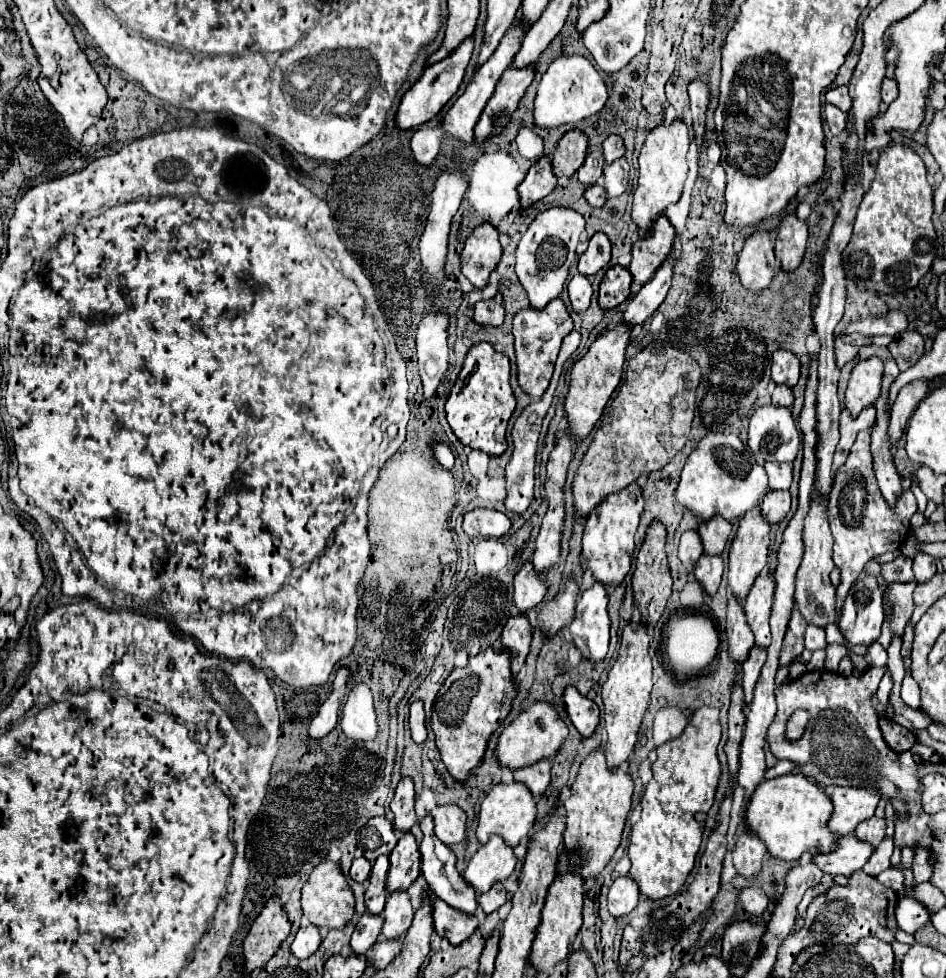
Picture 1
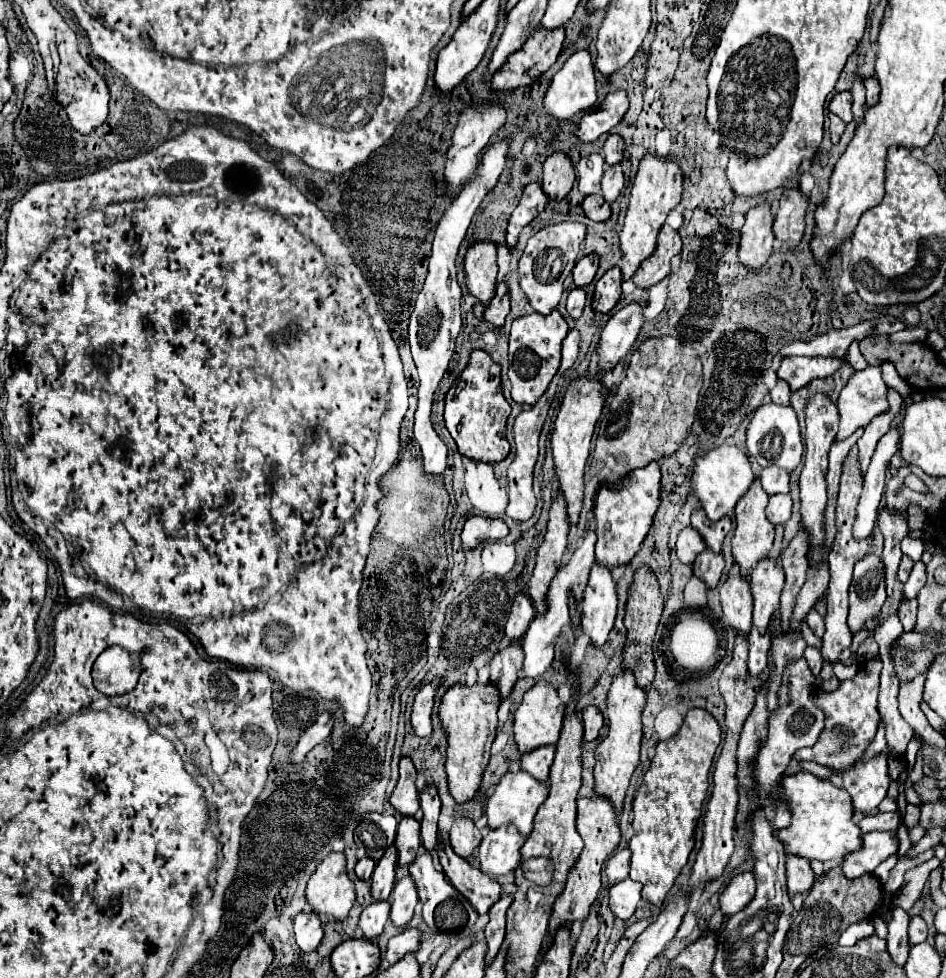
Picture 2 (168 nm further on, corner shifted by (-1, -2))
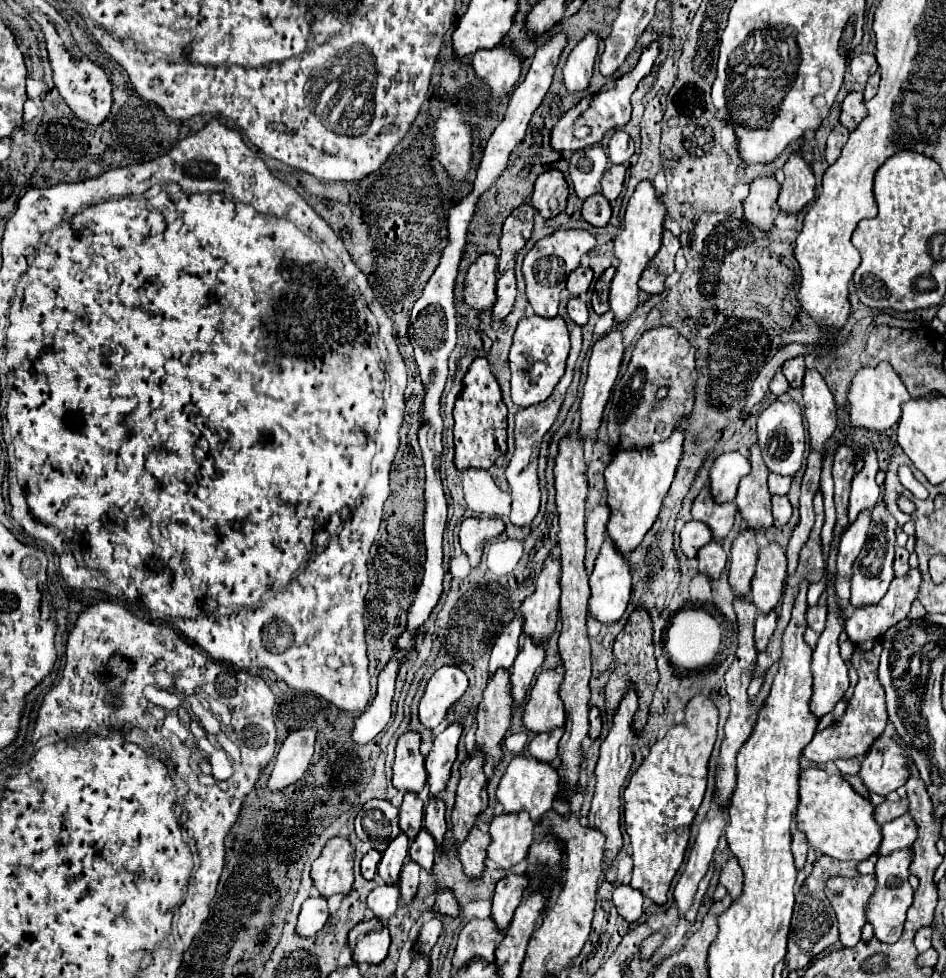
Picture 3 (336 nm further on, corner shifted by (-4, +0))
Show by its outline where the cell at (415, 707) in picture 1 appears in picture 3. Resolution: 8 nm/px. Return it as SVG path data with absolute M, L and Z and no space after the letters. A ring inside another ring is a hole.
M454 665L440 667L426 685L418 705L418 715L424 727L436 729L444 719L448 707L456 703L468 687L468 677Z

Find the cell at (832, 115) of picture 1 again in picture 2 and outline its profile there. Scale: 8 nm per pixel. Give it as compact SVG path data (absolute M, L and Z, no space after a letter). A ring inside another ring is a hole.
M829 113L829 121L831 121L831 141L839 143L841 135L843 135L843 129L845 129L845 123L833 113Z

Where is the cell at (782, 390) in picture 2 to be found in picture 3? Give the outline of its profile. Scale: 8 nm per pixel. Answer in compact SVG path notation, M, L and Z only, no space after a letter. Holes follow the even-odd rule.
M776 373L774 375L774 379L770 381L770 391L776 395L776 397L780 397L780 395L784 395L786 391L788 391L788 381L786 381L786 377L782 375L782 373Z

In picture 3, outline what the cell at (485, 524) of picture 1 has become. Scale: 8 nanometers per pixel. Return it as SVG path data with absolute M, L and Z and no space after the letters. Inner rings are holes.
M468 517L460 525L460 545L464 553L470 559L470 565L476 567L482 557L482 545L498 535L502 535L506 529L502 519L480 519L480 517Z

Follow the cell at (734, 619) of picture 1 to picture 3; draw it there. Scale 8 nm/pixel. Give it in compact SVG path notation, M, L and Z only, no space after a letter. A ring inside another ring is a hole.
M746 529L734 539L732 551L730 551L728 579L730 579L734 597L746 599L750 595L750 581L754 577L756 559L758 559L758 545L754 539L754 531Z

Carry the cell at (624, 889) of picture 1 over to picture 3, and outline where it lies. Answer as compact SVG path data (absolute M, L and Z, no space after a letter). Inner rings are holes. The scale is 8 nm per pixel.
M618 885L614 889L614 905L616 905L618 913L630 923L640 919L642 901L644 901L642 893L638 889L632 889L630 885Z

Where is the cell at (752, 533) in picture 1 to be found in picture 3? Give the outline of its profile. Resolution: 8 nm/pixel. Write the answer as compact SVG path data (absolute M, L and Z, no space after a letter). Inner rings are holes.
M754 445L750 449L750 465L752 465L752 471L740 481L736 505L738 505L742 519L746 521L748 529L754 529L754 531L770 529L774 525L772 513L770 513L772 495L766 485L770 471L762 461L758 445Z

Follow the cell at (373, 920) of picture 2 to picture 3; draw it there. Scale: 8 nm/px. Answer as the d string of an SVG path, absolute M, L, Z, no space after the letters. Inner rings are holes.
M378 885L368 895L368 909L374 913L376 919L386 923L388 917L392 917L392 913L398 907L398 899L400 899L398 885Z

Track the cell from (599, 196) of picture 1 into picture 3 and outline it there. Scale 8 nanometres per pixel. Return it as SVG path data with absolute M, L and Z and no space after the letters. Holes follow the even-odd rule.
M592 195L584 201L584 207L582 207L582 217L594 225L594 227L604 227L608 225L610 221L610 215L612 215L612 207L608 203L608 199L604 195Z

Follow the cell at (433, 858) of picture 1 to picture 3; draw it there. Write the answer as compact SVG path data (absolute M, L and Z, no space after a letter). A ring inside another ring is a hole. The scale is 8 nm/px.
M454 723L454 725L448 725L442 733L438 733L434 737L432 751L426 759L430 799L438 797L446 789L446 781L450 777L450 767L456 759L456 745L458 745L460 733L462 733L462 725Z

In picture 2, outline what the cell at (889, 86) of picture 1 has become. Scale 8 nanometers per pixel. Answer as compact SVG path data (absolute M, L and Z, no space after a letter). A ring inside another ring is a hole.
M867 77L865 79L865 89L867 89L867 107L873 107L873 103L877 103L877 99L879 99L879 91L881 91L877 79Z

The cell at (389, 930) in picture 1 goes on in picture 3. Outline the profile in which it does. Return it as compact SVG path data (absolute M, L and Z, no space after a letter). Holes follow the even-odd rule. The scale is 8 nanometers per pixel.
M408 861L402 867L400 879L398 879L398 889L400 889L400 899L402 903L408 903L414 899L418 891L418 875L420 875L420 865L414 861Z

